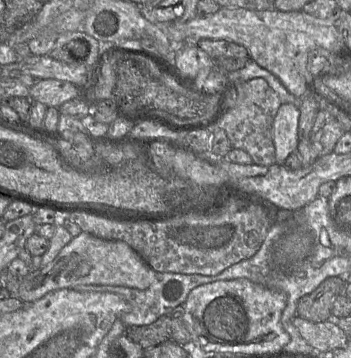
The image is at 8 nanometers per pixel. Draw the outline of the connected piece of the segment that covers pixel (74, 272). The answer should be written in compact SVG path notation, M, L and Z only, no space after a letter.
M82 231L47 266L31 271L21 279L17 299L23 303L32 303L51 291L72 289L78 285L123 286L146 290L155 280L156 274L127 243L103 240Z

